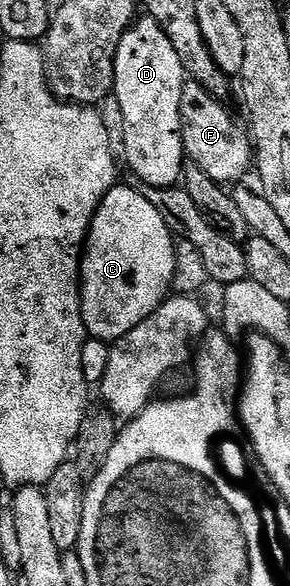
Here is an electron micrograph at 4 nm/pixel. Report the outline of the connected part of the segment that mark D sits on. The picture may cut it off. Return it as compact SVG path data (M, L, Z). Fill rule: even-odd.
M137 18L121 38L114 58L113 94L119 101L124 155L143 186L175 186L183 176L186 161L180 117L180 94L186 74L180 55L154 18Z

